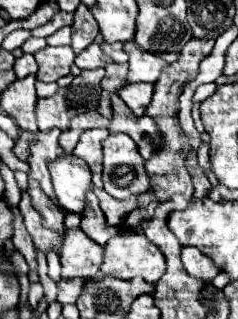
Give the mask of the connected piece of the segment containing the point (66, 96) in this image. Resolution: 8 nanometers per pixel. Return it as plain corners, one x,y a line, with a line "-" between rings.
105,69
81,71
81,75
77,75
69,87
61,87
53,97
39,99
37,101
39,129
51,131
51,127
57,127
61,131
67,131
77,111
91,107
91,103
87,101
97,101
103,75

